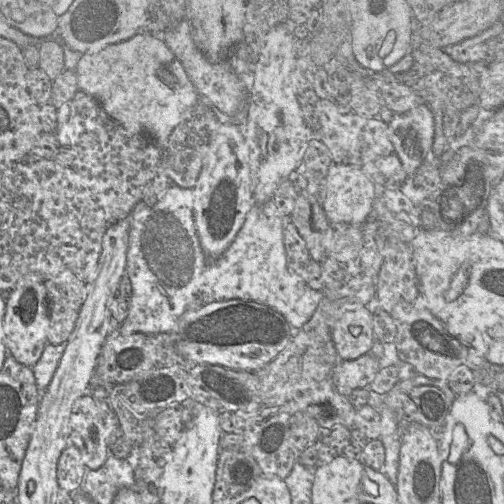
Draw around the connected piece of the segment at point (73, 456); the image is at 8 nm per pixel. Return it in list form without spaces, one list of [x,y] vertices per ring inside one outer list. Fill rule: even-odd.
[[[69,444],[61,453],[57,466],[57,479],[61,489],[70,493],[79,491],[87,472],[79,449]]]

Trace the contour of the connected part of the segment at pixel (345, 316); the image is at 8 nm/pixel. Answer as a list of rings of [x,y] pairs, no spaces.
[[[366,306],[343,312],[333,324],[331,336],[344,360],[354,360],[370,353],[376,339],[372,313]]]

